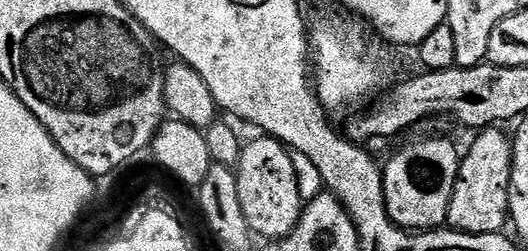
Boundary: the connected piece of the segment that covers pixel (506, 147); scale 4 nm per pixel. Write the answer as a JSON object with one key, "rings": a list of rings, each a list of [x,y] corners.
{"rings":[[[484,129],[463,152],[460,172],[450,197],[447,226],[468,235],[495,235],[510,223],[508,197],[512,194],[512,141],[500,129]]]}

